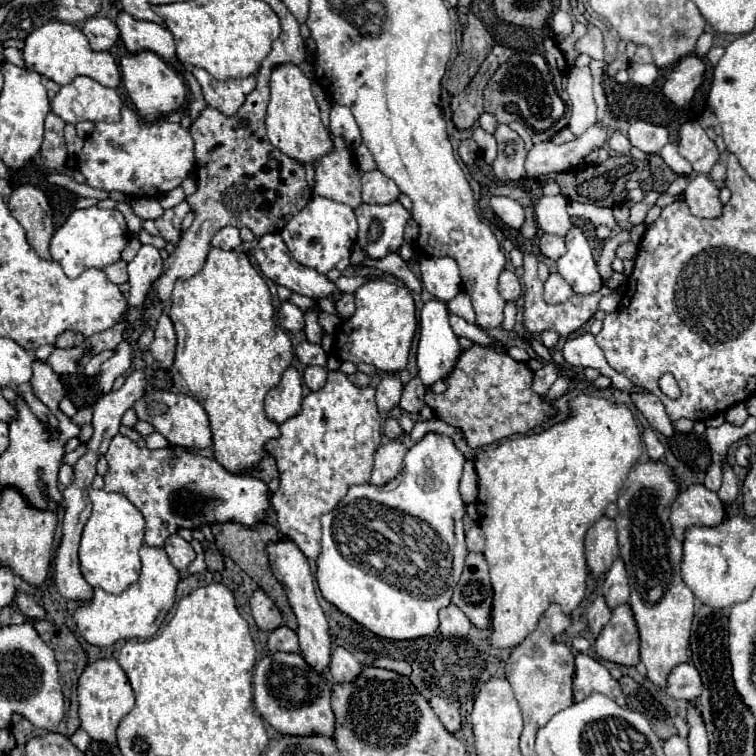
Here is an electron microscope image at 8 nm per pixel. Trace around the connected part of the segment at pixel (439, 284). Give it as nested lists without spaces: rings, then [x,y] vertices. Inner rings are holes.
[[[422,257],[420,273],[424,289],[444,303],[454,299],[462,289],[458,265],[452,257]]]

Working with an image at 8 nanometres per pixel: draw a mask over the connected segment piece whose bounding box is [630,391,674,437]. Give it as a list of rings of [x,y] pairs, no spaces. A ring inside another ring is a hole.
[[[632,391],[630,397],[632,397],[634,405],[638,407],[638,411],[648,419],[652,429],[660,431],[666,437],[672,435],[672,431],[674,431],[672,421],[668,419],[668,415],[664,411],[664,405],[660,403],[660,399],[654,393],[650,393],[650,391],[640,391],[640,393]]]

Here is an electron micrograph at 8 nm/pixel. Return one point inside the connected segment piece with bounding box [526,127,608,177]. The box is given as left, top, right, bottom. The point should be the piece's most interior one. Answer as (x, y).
(548, 157)

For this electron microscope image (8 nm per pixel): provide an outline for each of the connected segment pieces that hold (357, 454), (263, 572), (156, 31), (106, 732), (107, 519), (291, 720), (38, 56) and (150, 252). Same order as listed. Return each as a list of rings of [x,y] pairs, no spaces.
[[[340,371],[328,373],[324,389],[304,397],[302,411],[280,425],[280,439],[272,439],[266,451],[276,457],[280,471],[280,487],[272,495],[272,509],[278,517],[280,531],[290,537],[308,559],[316,559],[320,553],[320,515],[332,511],[354,483],[368,483],[372,473],[372,455],[380,445],[380,413],[374,401],[374,387],[356,387]]]
[[[218,523],[218,525],[212,527],[212,531],[214,531],[216,547],[218,547],[224,555],[228,555],[230,559],[234,559],[234,563],[236,563],[244,573],[248,573],[248,575],[260,585],[262,591],[266,591],[266,593],[276,601],[276,605],[278,605],[278,609],[280,609],[280,613],[282,613],[284,625],[290,627],[292,631],[296,631],[296,629],[298,629],[296,617],[294,617],[294,613],[292,613],[292,607],[290,607],[290,603],[288,603],[288,599],[286,599],[286,593],[284,593],[282,585],[276,581],[272,569],[270,569],[268,551],[266,551],[268,543],[276,543],[276,541],[280,539],[280,537],[278,537],[278,531],[276,531],[272,525],[268,525],[268,523],[260,523],[256,529],[246,529],[246,527],[238,525],[238,523]]]
[[[120,11],[116,17],[116,25],[120,29],[122,41],[130,53],[152,51],[160,55],[164,61],[172,63],[178,71],[182,71],[174,53],[174,37],[170,31],[152,21],[136,21],[126,11]]]
[[[100,659],[96,663],[90,663],[84,673],[80,675],[78,685],[78,701],[80,701],[80,721],[82,729],[90,735],[94,741],[108,741],[116,743],[116,729],[120,721],[132,711],[134,707],[134,691],[128,683],[126,673],[118,665],[116,659]]]
[[[102,489],[88,491],[92,501],[92,515],[82,531],[78,547],[80,571],[92,587],[108,593],[122,593],[128,585],[138,581],[140,557],[138,549],[144,545],[144,517],[122,493],[108,493]]]
[[[298,653],[266,655],[254,671],[254,705],[258,713],[284,735],[334,735],[334,713],[330,707],[330,687]]]
[[[52,21],[52,23],[42,25],[40,29],[32,31],[26,37],[26,47],[22,53],[24,53],[24,61],[30,71],[36,71],[36,73],[52,79],[58,85],[68,85],[80,75],[96,79],[104,87],[112,87],[112,89],[118,87],[118,83],[120,83],[120,69],[118,69],[118,63],[114,61],[114,57],[108,51],[100,51],[100,53],[92,51],[86,35],[70,23]]]
[[[142,245],[140,251],[136,253],[136,257],[128,263],[128,275],[130,275],[130,297],[128,297],[128,319],[136,321],[140,317],[138,309],[144,303],[144,297],[150,289],[150,283],[160,275],[162,269],[162,257],[160,251],[152,245]]]

